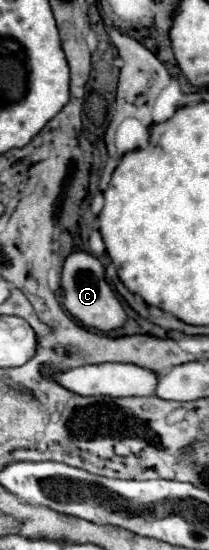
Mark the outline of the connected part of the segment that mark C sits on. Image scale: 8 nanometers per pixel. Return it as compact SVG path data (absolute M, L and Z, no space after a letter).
M73 252L67 256L63 264L61 290L63 290L63 306L69 310L71 316L75 316L87 328L95 328L99 332L111 332L121 328L127 320L121 302L117 300L111 286L105 282L103 264L93 254Z

